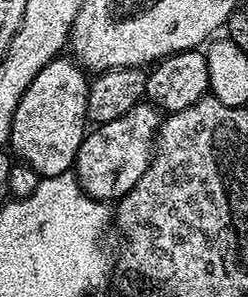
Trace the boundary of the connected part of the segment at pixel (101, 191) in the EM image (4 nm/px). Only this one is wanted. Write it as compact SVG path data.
M141 103L130 107L130 111L126 111L122 119L114 119L114 123L95 126L85 136L74 166L76 180L84 193L105 203L115 203L126 196L152 162L161 120L161 110L151 103Z

